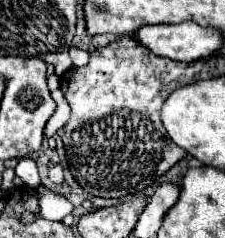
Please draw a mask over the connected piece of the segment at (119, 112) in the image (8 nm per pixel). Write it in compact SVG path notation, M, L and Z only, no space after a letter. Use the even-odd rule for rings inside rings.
M119 37L113 43L91 53L85 67L69 69L61 77L61 91L71 105L71 119L63 129L57 131L61 137L73 179L89 193L97 197L121 199L131 193L143 191L155 183L165 171L169 171L179 159L187 155L185 149L175 145L161 123L161 105L179 87L199 81L203 71L203 61L181 63L149 53L131 37Z

